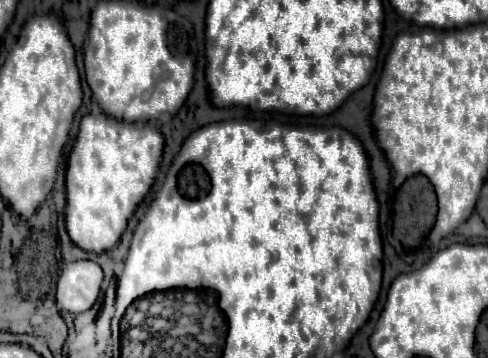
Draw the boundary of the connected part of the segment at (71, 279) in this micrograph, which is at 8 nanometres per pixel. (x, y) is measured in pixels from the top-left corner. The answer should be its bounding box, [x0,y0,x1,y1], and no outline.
[56,260,104,314]

